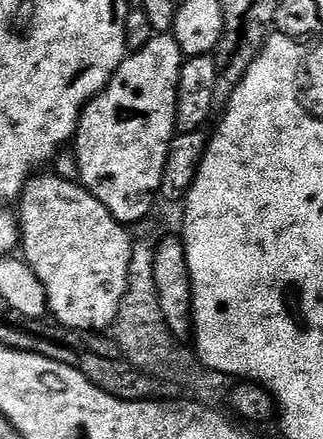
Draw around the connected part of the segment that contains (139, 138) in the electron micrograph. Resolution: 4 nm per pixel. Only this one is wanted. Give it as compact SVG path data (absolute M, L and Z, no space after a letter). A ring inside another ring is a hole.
M153 34L149 43L140 51L131 52L122 61L122 65L118 70L112 74L112 79L105 87L100 90L89 102L85 105L83 113L80 115L80 120L76 126L76 133L74 136L74 148L76 147L76 167L80 170L78 176L79 182L87 191L94 197L98 197L98 201L102 201L102 205L106 205L106 209L110 209L110 213L119 223L125 225L133 225L139 219L144 219L153 210L154 202L157 198L160 182L162 181L162 169L166 169L166 153L168 146L172 140L172 136L177 134L176 129L176 94L178 93L178 77L180 70L185 61L185 55L181 53L180 47L177 45L175 39L171 34Z

